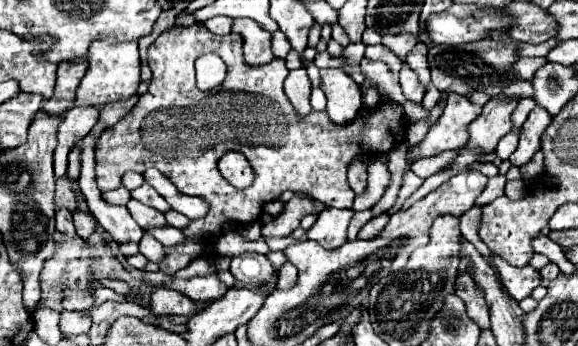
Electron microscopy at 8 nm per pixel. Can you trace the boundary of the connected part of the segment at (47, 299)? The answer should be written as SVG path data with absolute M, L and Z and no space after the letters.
M64 238L56 242L56 254L44 262L40 272L42 298L40 306L62 312L62 310L88 310L94 304L94 294L88 290L92 280L92 252L94 248L82 238Z

